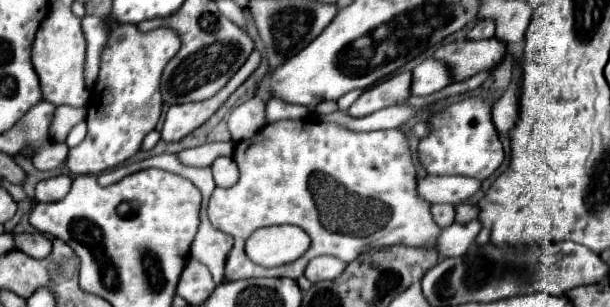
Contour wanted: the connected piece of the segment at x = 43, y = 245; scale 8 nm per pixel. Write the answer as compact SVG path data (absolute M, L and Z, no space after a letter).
M42 233L16 235L16 247L34 259L44 259L52 253L52 241Z

